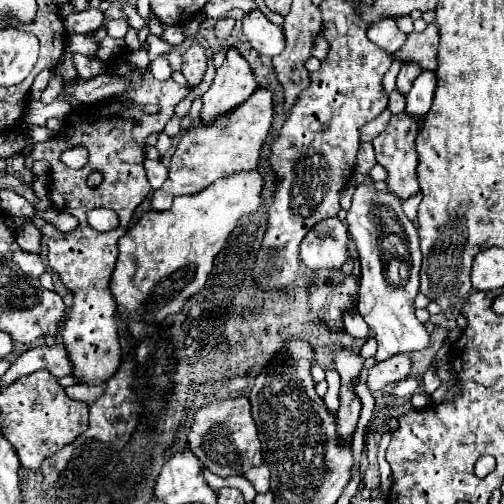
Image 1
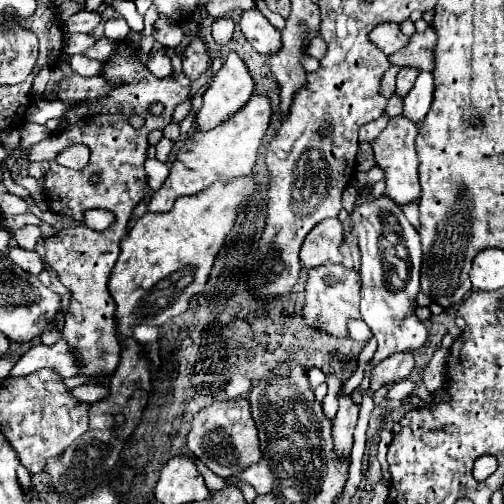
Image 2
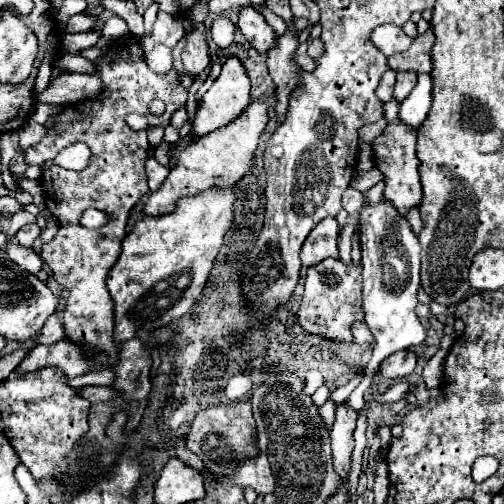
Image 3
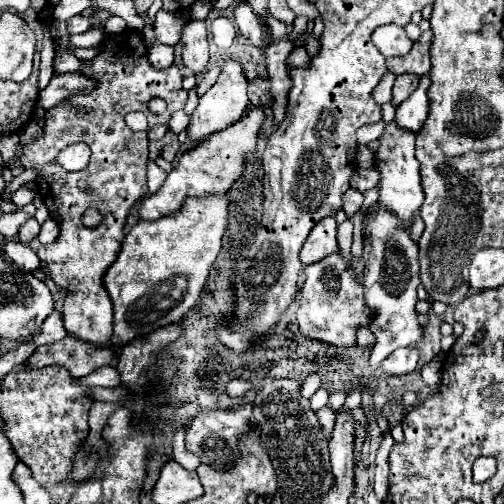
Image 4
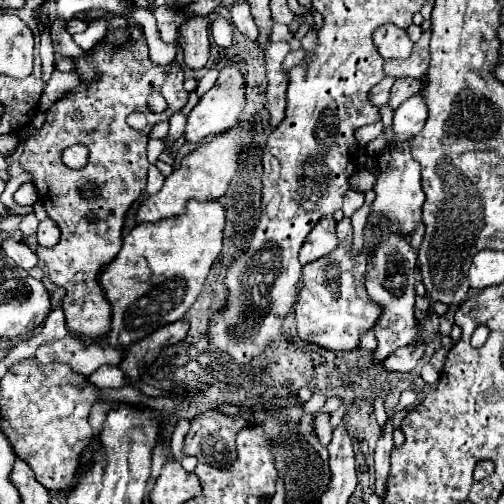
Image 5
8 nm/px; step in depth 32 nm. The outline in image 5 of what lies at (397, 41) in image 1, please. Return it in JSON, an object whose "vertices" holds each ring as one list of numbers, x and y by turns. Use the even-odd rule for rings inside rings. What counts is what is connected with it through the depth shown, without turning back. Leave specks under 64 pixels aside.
{"vertices":[[384,24,374,32,374,44,380,50,380,56,384,60,390,58,408,58,412,52,412,40,408,38,406,30,394,26,394,24]]}

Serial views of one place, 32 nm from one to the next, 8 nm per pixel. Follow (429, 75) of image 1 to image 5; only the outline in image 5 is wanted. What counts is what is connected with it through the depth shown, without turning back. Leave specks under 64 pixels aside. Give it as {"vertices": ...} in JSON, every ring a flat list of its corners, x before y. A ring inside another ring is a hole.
{"vertices":[[416,94,416,96,408,98,404,104,400,104,400,108,394,112,394,122,392,122,396,140,404,142,404,140,414,138,424,128,426,114,428,114,428,108,420,94]]}

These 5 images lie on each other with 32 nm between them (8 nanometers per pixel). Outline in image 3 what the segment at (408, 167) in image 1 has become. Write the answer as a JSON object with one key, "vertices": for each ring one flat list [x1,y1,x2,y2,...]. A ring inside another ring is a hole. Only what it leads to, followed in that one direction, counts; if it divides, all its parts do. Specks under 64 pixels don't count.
{"vertices":[[388,122,382,136,374,140,374,156,376,156,376,168,384,174,384,192,382,200,392,204,400,216,408,216,412,208,418,208,422,202,422,186,418,176,418,158,416,158,416,132,414,128,408,128,402,122]]}

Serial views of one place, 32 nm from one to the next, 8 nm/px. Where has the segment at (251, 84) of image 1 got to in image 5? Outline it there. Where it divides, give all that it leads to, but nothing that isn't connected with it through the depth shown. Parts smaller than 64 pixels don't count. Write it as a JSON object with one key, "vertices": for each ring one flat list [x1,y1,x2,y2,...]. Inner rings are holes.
{"vertices":[[226,66,220,70,220,76,216,80,216,84,198,100,198,104,192,108,192,112,188,114,188,124,184,128,184,138,190,144,200,144,206,138,212,138,214,134,220,134,224,130,228,130,230,126,236,124,246,96,244,96,246,88,244,88,244,78,238,70,238,66]]}

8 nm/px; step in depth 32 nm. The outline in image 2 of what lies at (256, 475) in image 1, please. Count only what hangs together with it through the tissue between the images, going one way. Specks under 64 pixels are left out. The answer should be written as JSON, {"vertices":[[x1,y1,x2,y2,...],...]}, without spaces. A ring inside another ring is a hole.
{"vertices":[[260,460,258,464,250,464,236,478,254,486,254,490,258,490,258,494,268,494,272,490,272,472,270,472,270,466,266,460]]}

